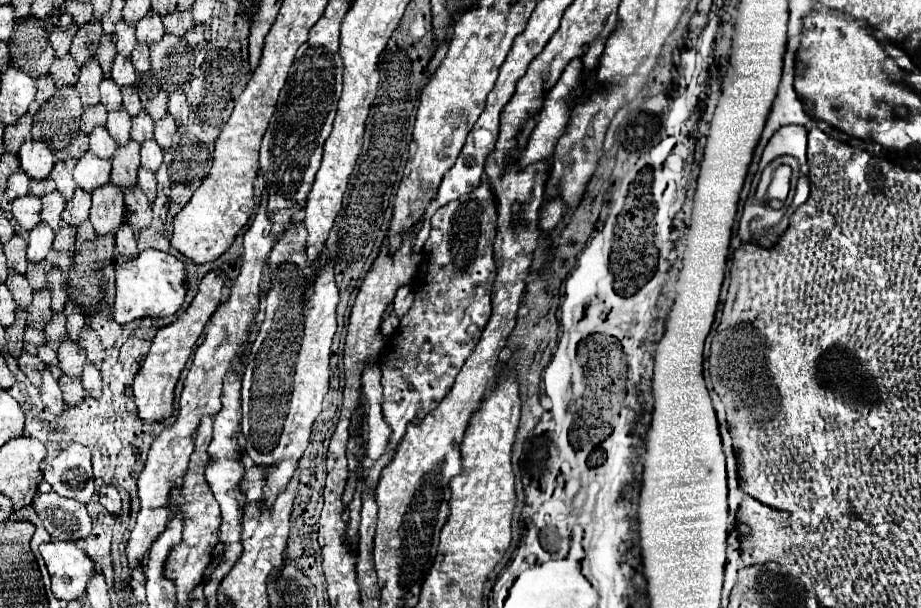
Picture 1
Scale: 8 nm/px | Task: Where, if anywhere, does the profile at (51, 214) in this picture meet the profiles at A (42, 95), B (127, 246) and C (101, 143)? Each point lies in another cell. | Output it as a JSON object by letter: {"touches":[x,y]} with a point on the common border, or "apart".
{"A":"apart","B":"apart","C":"apart"}

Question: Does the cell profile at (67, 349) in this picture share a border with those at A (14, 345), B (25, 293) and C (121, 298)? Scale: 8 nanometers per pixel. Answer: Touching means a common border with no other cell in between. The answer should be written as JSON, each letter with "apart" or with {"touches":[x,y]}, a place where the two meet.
{"A":"apart","B":"apart","C":"apart"}

